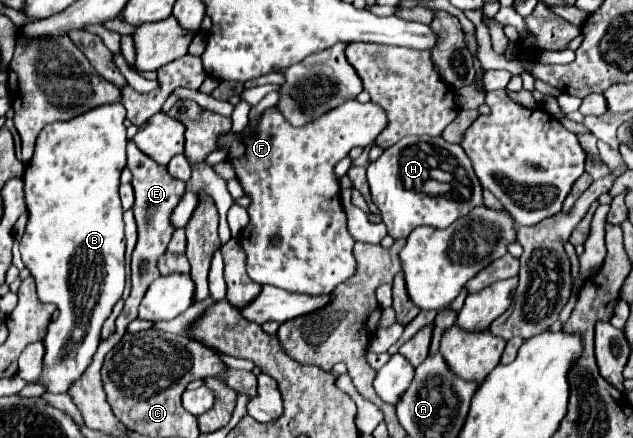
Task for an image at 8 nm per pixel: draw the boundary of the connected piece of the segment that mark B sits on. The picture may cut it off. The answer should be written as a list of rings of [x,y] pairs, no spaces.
[[[106,104],[106,106],[94,108],[94,110],[86,112],[86,114],[80,114],[74,120],[48,124],[40,132],[40,136],[36,140],[34,156],[32,156],[30,164],[26,166],[26,172],[24,172],[24,204],[26,204],[26,210],[28,210],[28,224],[26,224],[26,232],[24,232],[22,240],[20,240],[22,262],[30,270],[32,278],[36,280],[38,298],[56,304],[58,306],[58,312],[60,312],[58,320],[50,322],[50,326],[48,326],[48,334],[44,338],[44,348],[46,348],[44,368],[42,368],[40,378],[36,380],[36,384],[42,384],[46,388],[46,392],[52,392],[52,394],[64,394],[64,392],[68,392],[70,386],[72,386],[72,382],[76,382],[76,378],[80,378],[80,374],[84,374],[84,370],[92,364],[92,356],[96,354],[96,348],[100,344],[100,328],[102,328],[104,320],[112,314],[112,308],[120,300],[122,290],[124,290],[124,210],[122,204],[120,204],[120,194],[118,194],[120,172],[126,166],[126,144],[128,144],[124,118],[126,118],[126,110],[124,110],[122,104]]]

